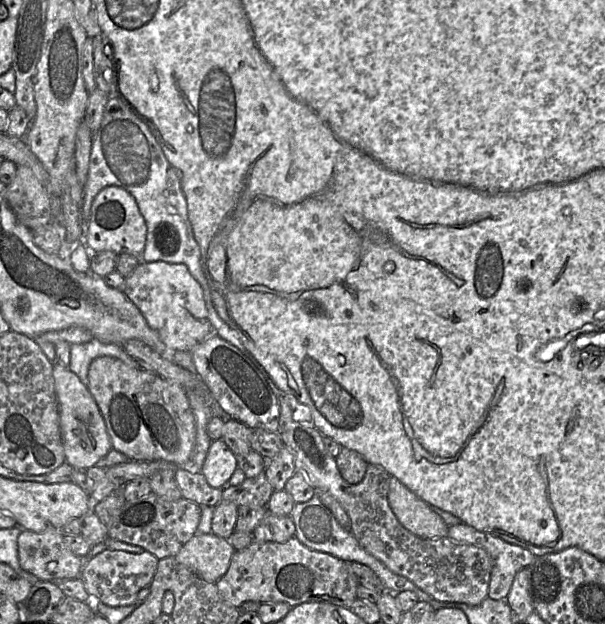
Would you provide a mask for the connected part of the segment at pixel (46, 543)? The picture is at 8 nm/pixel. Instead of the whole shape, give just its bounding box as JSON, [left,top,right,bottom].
[18,530,82,581]

